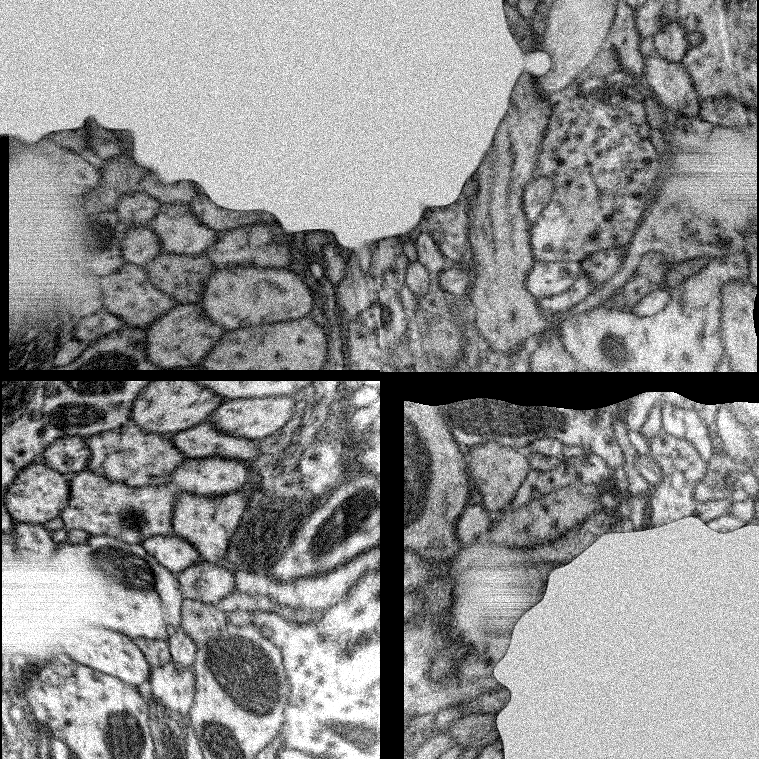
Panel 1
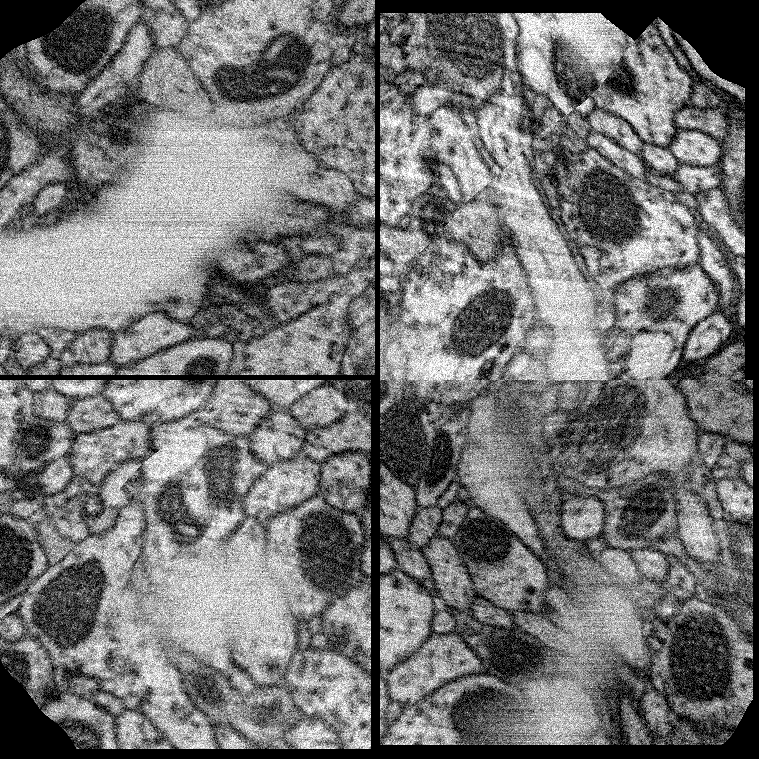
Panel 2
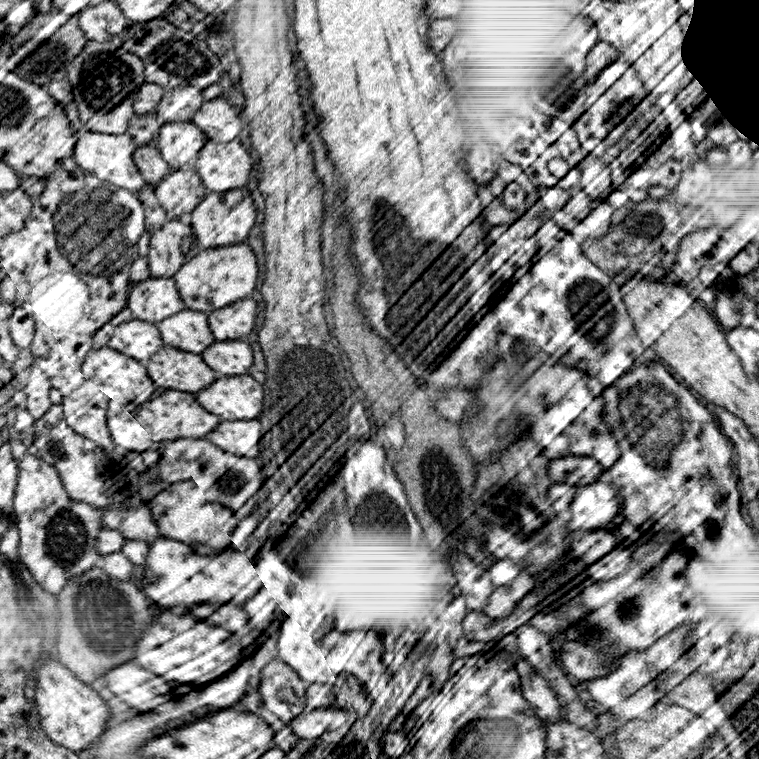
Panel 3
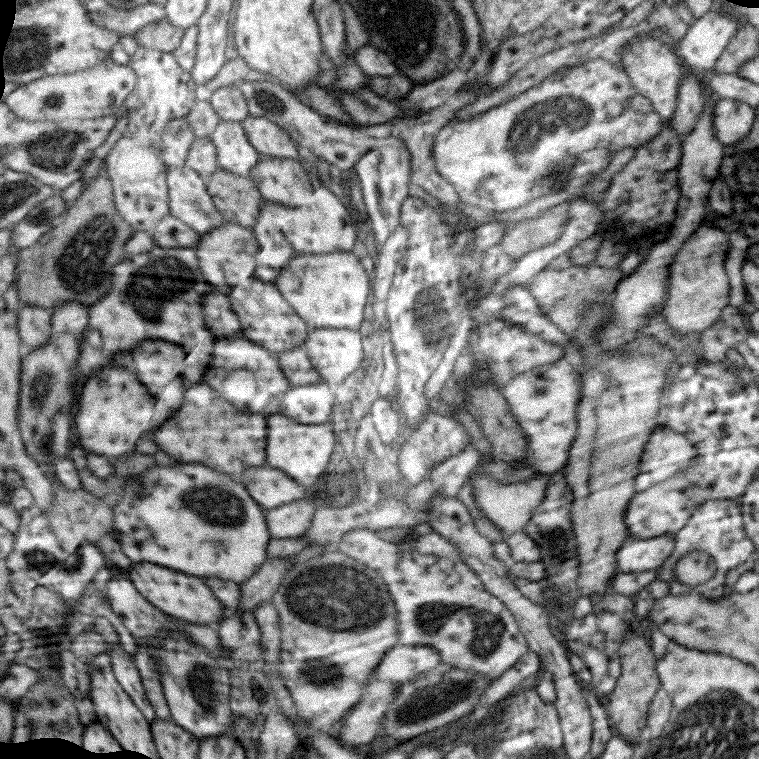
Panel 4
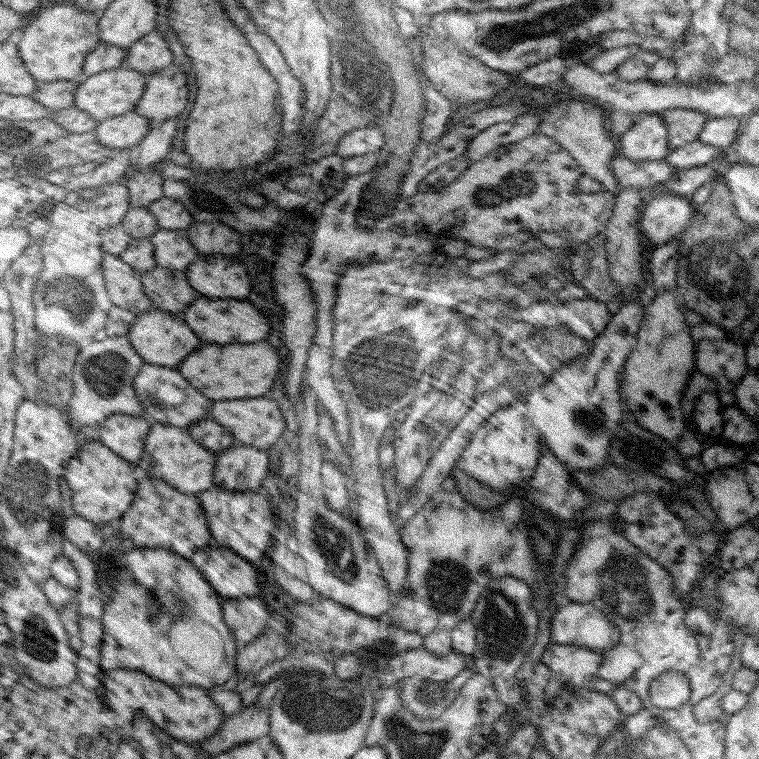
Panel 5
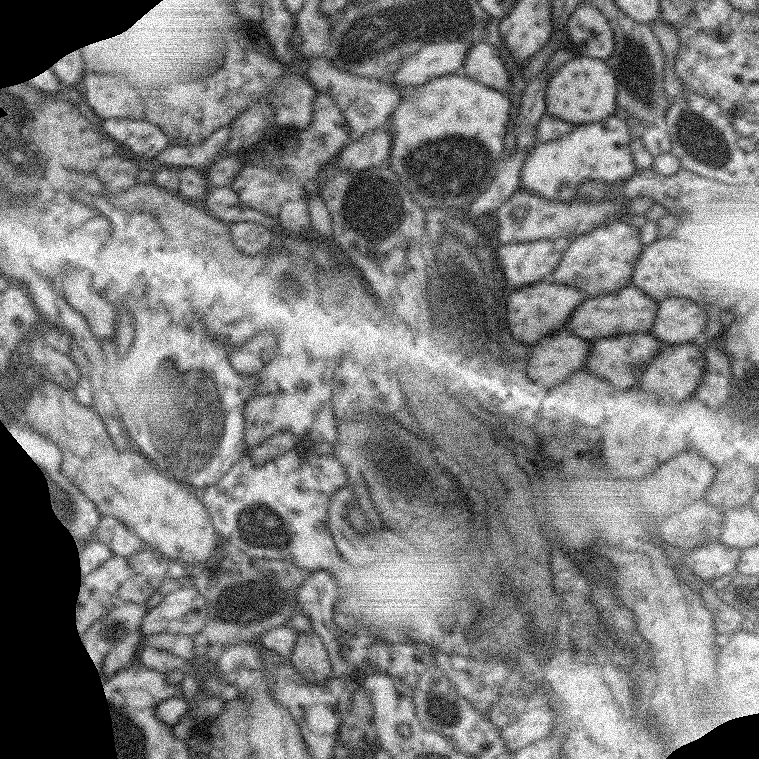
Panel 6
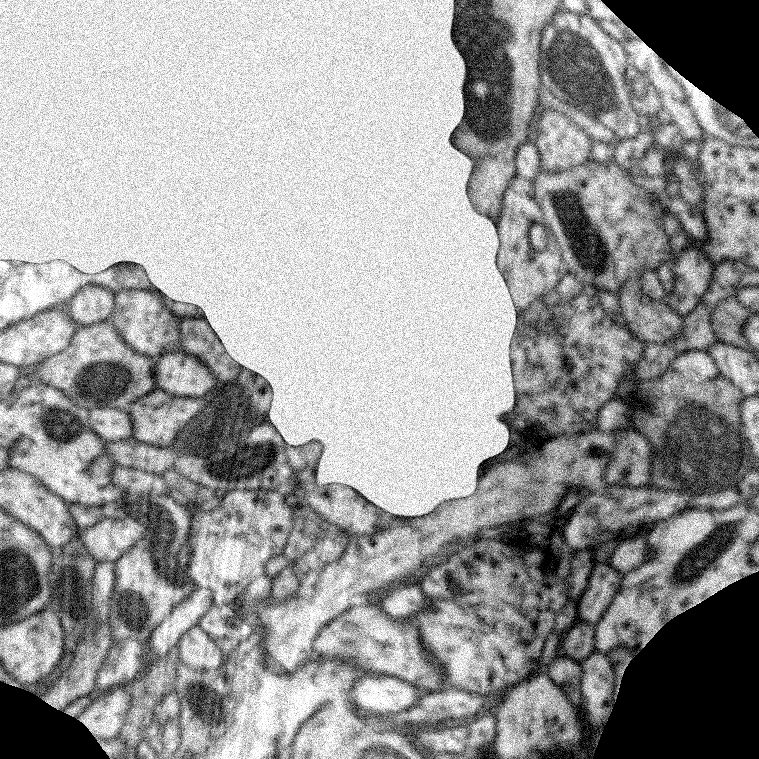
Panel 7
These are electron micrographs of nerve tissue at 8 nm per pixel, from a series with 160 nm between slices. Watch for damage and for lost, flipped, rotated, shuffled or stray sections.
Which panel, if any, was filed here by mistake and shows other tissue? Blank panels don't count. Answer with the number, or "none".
none

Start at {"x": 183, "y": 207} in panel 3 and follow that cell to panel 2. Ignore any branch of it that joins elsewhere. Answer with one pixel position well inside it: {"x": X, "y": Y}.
{"x": 96, "y": 412}

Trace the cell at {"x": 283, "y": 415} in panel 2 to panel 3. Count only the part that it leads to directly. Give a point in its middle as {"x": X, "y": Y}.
{"x": 155, "y": 300}

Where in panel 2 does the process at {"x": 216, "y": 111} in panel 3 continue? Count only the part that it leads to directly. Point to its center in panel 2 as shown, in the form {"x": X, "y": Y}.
{"x": 92, "y": 347}

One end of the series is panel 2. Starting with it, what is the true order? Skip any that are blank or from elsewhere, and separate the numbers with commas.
2, 7, 1, 4, 5, 6, 3

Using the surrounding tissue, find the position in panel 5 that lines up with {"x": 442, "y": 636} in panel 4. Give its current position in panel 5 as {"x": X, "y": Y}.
{"x": 406, "y": 725}

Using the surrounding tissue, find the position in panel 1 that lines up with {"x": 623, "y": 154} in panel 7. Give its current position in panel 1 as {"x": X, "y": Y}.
{"x": 553, "y": 452}

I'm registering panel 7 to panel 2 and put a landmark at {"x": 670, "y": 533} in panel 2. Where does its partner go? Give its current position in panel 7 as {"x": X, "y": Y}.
{"x": 202, "y": 741}

